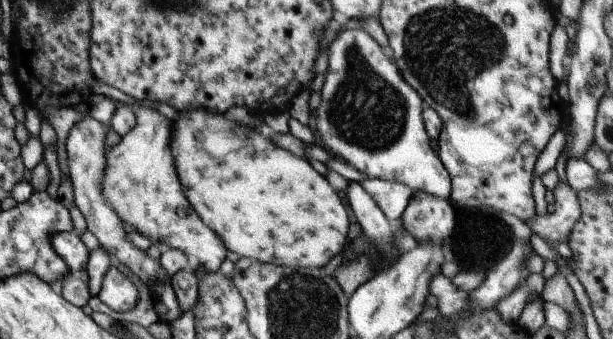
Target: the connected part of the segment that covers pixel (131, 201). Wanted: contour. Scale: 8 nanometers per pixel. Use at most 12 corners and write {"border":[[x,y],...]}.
{"border":[[134,107],[100,184],[122,224],[217,272],[228,248],[178,175],[172,121]]}

